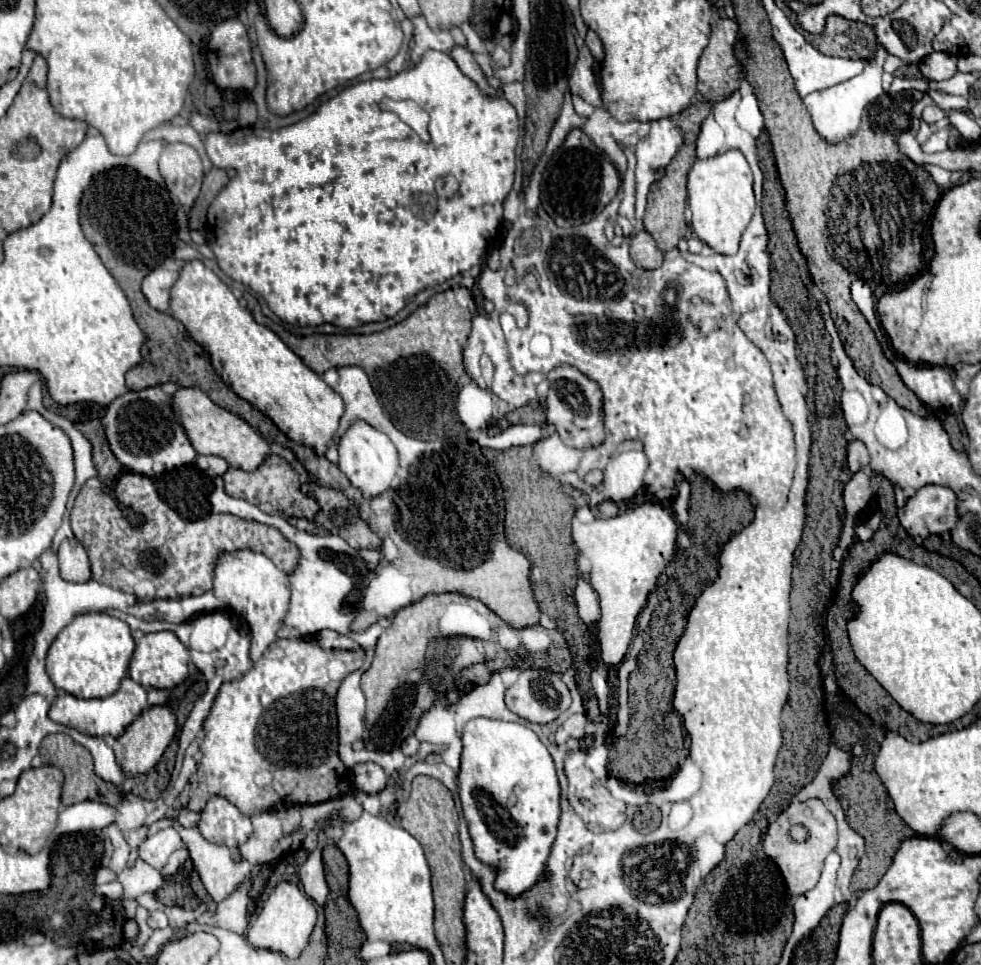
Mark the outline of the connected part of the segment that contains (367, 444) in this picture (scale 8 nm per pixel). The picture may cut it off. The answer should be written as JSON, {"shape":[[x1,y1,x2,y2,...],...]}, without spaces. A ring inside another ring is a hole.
{"shape":[[355,420,339,440,339,468,367,498,377,496,385,492,395,478,395,472,399,468,397,448,387,434,375,430,365,420]]}

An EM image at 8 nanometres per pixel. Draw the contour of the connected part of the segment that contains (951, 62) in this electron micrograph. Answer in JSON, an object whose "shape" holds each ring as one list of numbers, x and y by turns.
{"shape":[[931,52,919,62,919,70,925,80,947,80,955,74,957,70,957,58,945,52]]}

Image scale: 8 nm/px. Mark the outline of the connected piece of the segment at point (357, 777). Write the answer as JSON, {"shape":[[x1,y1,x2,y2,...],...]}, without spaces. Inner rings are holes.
{"shape":[[363,762,363,764,355,764,351,768,353,774,353,784,357,790,367,792,367,794,377,794,385,788,387,784,387,774,383,772,383,768,375,762]]}

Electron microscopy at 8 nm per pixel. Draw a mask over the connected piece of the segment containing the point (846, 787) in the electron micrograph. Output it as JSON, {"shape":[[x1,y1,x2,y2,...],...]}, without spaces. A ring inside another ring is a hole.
{"shape":[[863,760,853,762,851,774,839,782,839,786,835,788,835,794,843,802,849,824,865,838,865,858,867,860,859,862,853,882,851,882,851,888,853,890,869,890,879,884,879,880,891,866,893,856,895,856,897,848,901,846,901,842,911,838,915,832,895,812,893,802,891,802,887,790,883,788,883,782,879,780,879,776,875,772,865,772]]}

